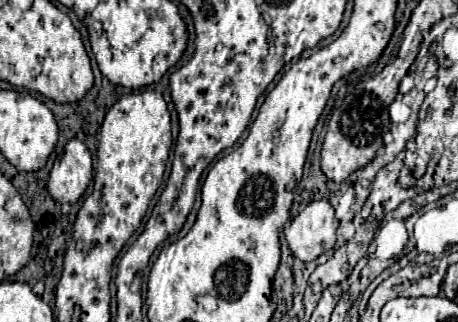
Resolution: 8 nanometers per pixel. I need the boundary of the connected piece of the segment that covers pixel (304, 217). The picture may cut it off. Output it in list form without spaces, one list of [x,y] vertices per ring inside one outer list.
[[[328,200],[310,202],[284,230],[284,238],[292,254],[310,262],[316,260],[326,250],[332,250],[336,244],[336,228],[338,220],[334,216],[334,208]]]

